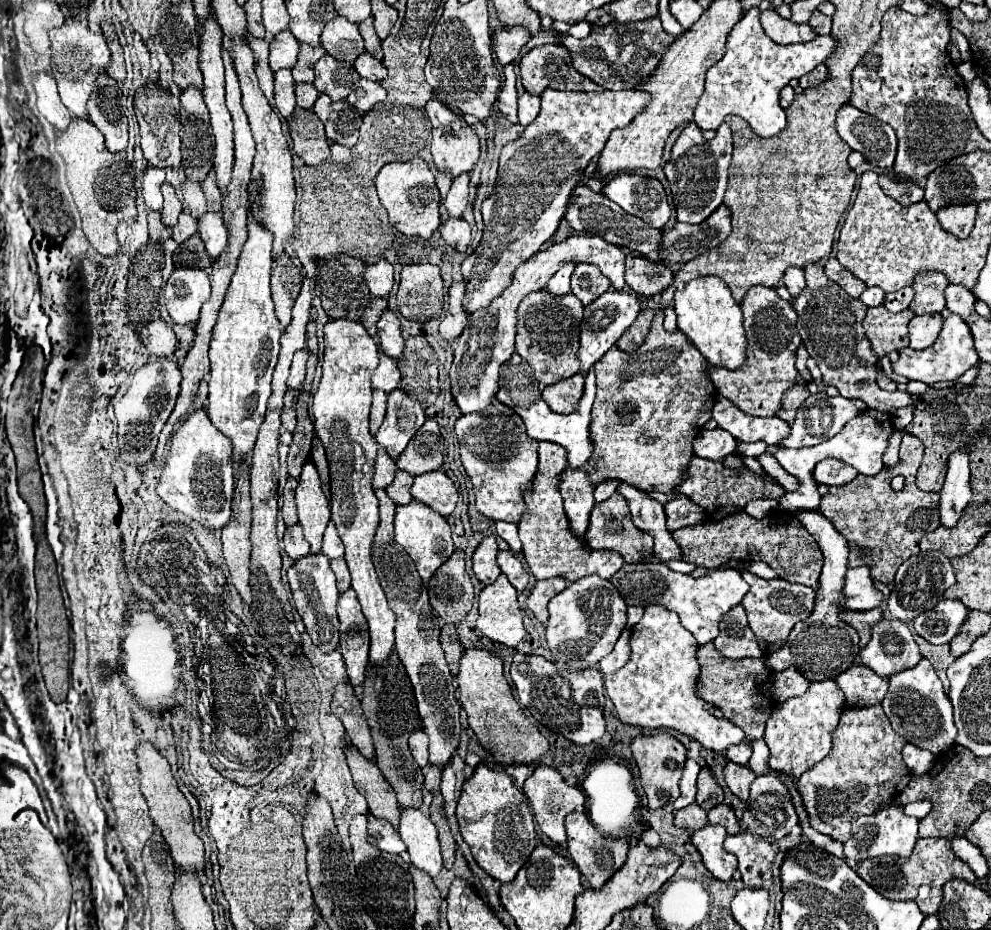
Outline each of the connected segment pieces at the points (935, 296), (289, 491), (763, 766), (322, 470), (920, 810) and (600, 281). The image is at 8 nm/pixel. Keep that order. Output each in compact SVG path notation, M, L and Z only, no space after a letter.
M918 273L916 281L912 285L914 299L910 305L914 315L942 311L946 307L944 289L948 285L950 283L948 283L948 277L944 277L944 273Z
M288 477L286 485L284 485L284 507L282 507L282 517L284 517L284 523L286 527L292 527L298 523L298 515L296 515L296 499L294 499L294 489L296 489L298 481Z
M754 741L754 743L752 743L752 751L754 751L754 753L752 753L750 761L748 761L748 767L752 769L754 775L776 773L776 771L768 765L768 757L770 757L770 753L768 753L768 747L766 747L764 741Z
M314 441L314 443L312 443L310 459L312 459L312 463L316 465L316 469L318 469L318 473L320 473L320 479L322 479L322 483L324 483L324 491L328 491L328 481L330 481L330 477L328 477L328 463L326 463L324 447L322 447L320 441Z
M916 801L916 803L908 803L908 805L904 805L904 813L906 815L910 815L910 817L918 817L918 819L922 819L928 811L930 811L930 805L928 805L930 801Z
M580 263L572 273L572 293L584 303L590 305L602 293L610 289L610 281L600 273L596 265Z

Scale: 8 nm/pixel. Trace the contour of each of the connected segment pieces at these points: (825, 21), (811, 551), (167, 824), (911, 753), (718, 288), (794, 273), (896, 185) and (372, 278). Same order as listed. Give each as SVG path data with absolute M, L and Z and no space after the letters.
M818 9L812 13L812 17L810 17L810 21L808 21L812 27L814 27L814 31L816 33L820 33L820 35L828 35L830 33L830 25L832 25L832 21L830 21L830 17L826 17L824 13L820 13Z
M746 511L732 513L724 521L704 521L696 527L682 527L672 533L684 551L684 561L696 563L700 567L716 567L732 559L738 561L764 561L768 563L780 579L790 583L802 583L812 589L818 587L818 577L822 569L822 553L816 539L796 521L794 513L776 511L760 521L750 517Z
M142 743L138 745L138 767L140 767L140 789L148 801L150 817L156 823L156 827L162 831L162 837L166 839L174 863L188 873L202 873L204 871L204 847L200 837L194 833L194 821L192 821L192 809L182 791L176 785L176 779L170 773L170 763L150 745Z
M910 743L902 749L902 755L910 773L926 773L934 763L934 755L930 751L918 749L916 745L910 745Z
M700 277L690 283L680 283L674 293L674 311L678 315L680 331L684 331L684 335L696 345L708 365L734 371L746 363L746 333L742 325L742 311L722 279Z
M790 267L790 269L784 273L782 281L784 281L786 289L790 291L790 295L792 295L792 297L798 297L798 295L804 291L804 285L806 285L806 281L804 281L804 269L800 269L800 267Z
M880 175L880 187L888 197L894 197L900 205L912 205L918 203L924 197L924 191L920 185L912 183L910 179L894 179L888 175Z
M378 261L374 265L368 265L364 279L366 279L366 285L374 297L386 299L392 291L392 283L394 283L392 265L388 261Z

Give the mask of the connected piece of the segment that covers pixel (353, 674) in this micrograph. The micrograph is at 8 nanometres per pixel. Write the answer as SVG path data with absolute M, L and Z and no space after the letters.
M352 587L338 599L338 619L340 619L338 649L344 657L350 683L356 687L366 677L370 635L368 635L368 623L362 617L362 609Z

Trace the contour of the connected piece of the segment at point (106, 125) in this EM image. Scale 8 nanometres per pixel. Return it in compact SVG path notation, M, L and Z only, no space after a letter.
M102 73L90 95L88 111L90 121L106 137L106 147L112 153L120 153L128 147L128 123L120 99L122 93L118 83Z

